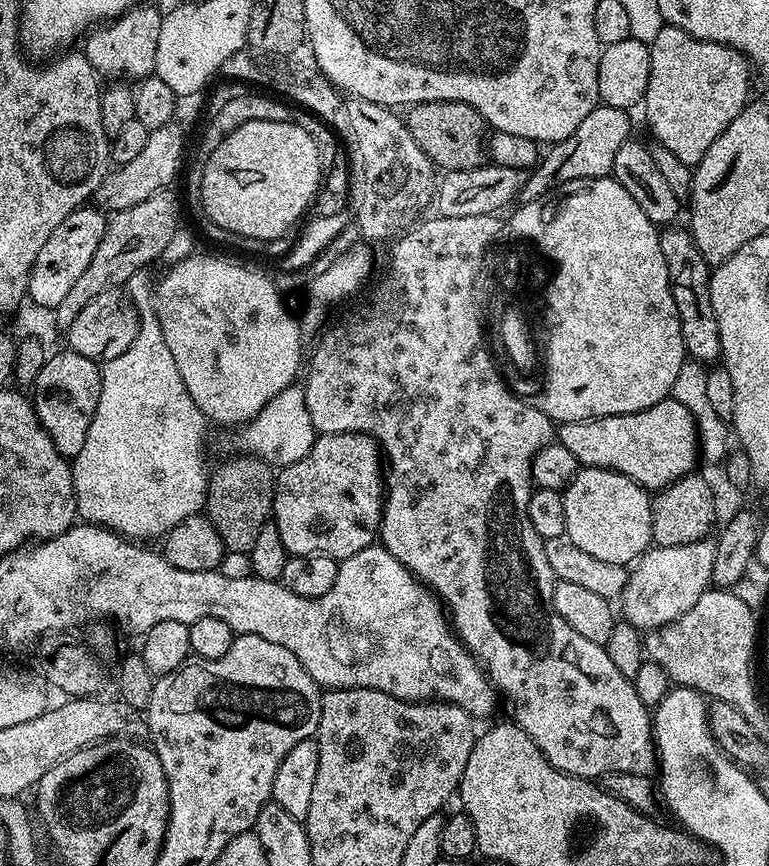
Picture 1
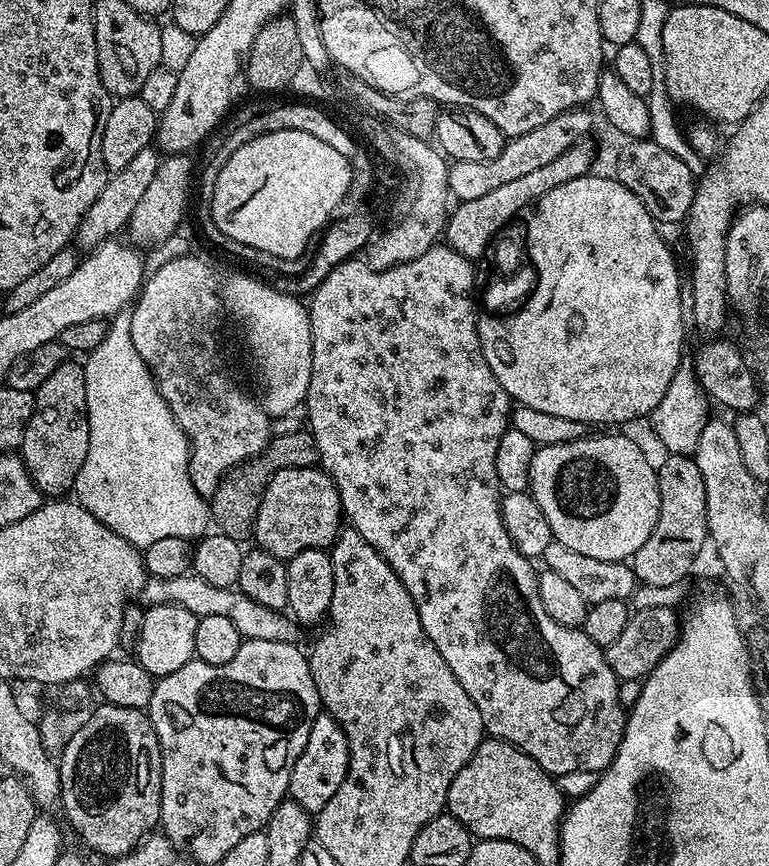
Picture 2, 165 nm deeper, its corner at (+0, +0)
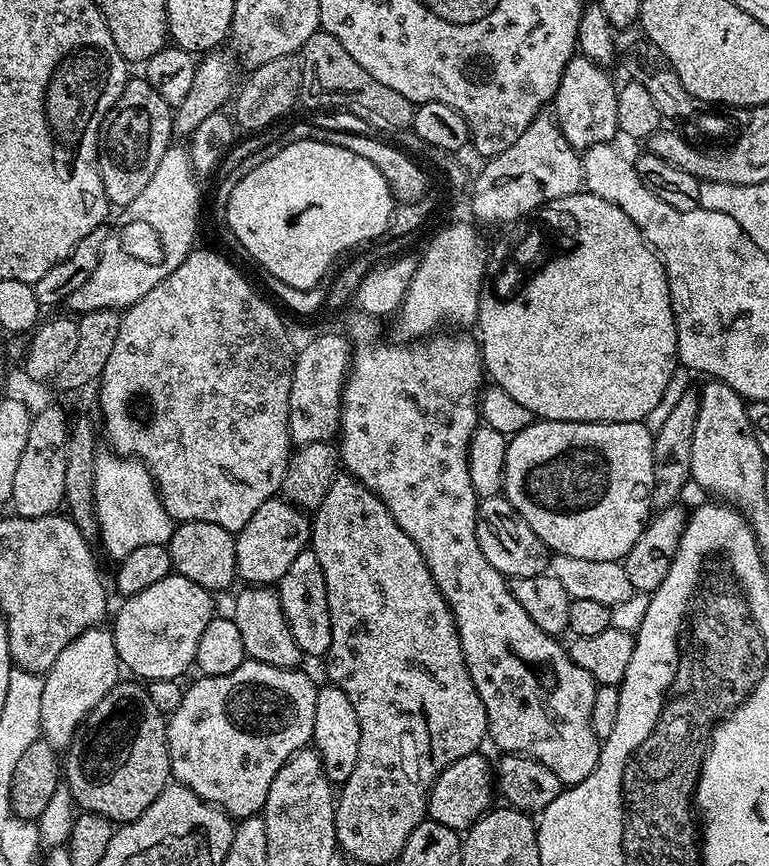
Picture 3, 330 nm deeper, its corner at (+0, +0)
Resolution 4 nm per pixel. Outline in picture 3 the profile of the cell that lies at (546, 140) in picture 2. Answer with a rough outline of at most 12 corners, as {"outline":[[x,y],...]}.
{"outline":[[577,54],[554,101],[566,142],[583,150],[620,132],[618,84]]}

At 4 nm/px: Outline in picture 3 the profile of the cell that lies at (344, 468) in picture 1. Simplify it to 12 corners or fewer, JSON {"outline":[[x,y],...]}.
{"outline":[[262,502],[236,538],[236,575],[279,585],[310,544],[310,520]]}

